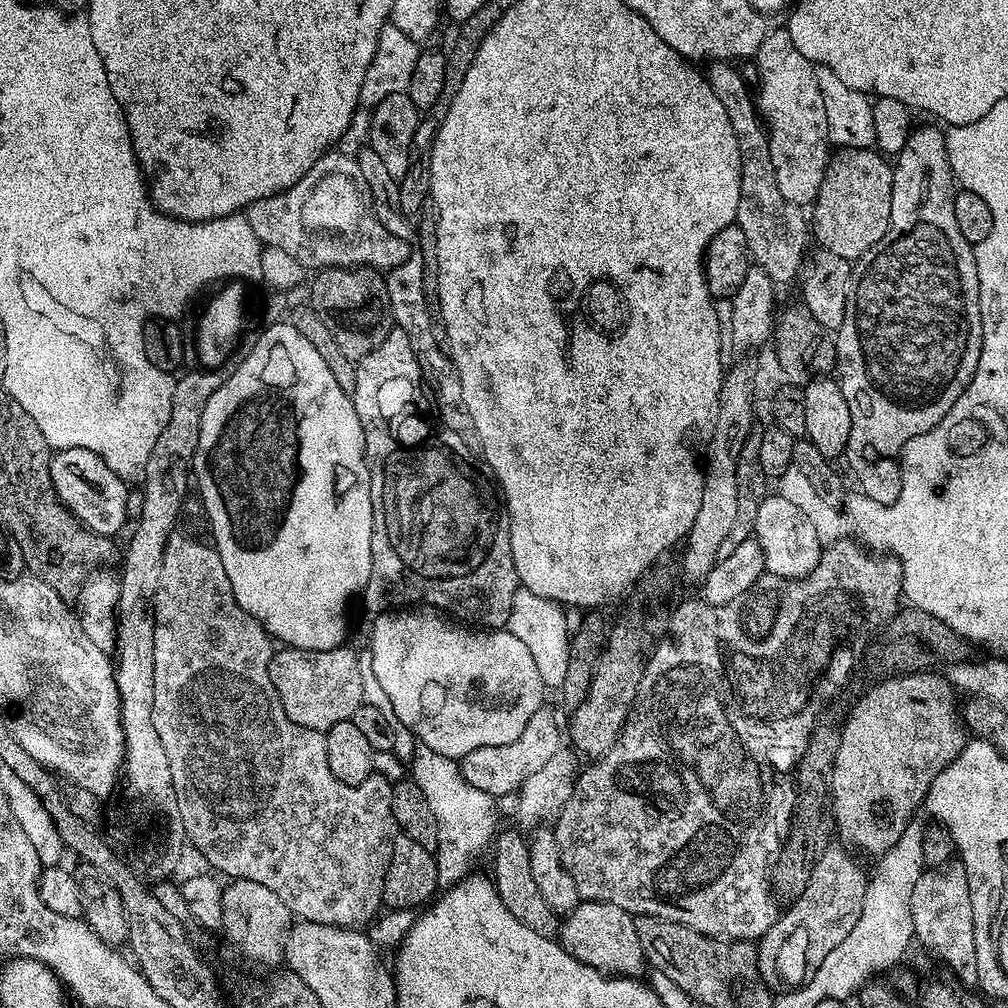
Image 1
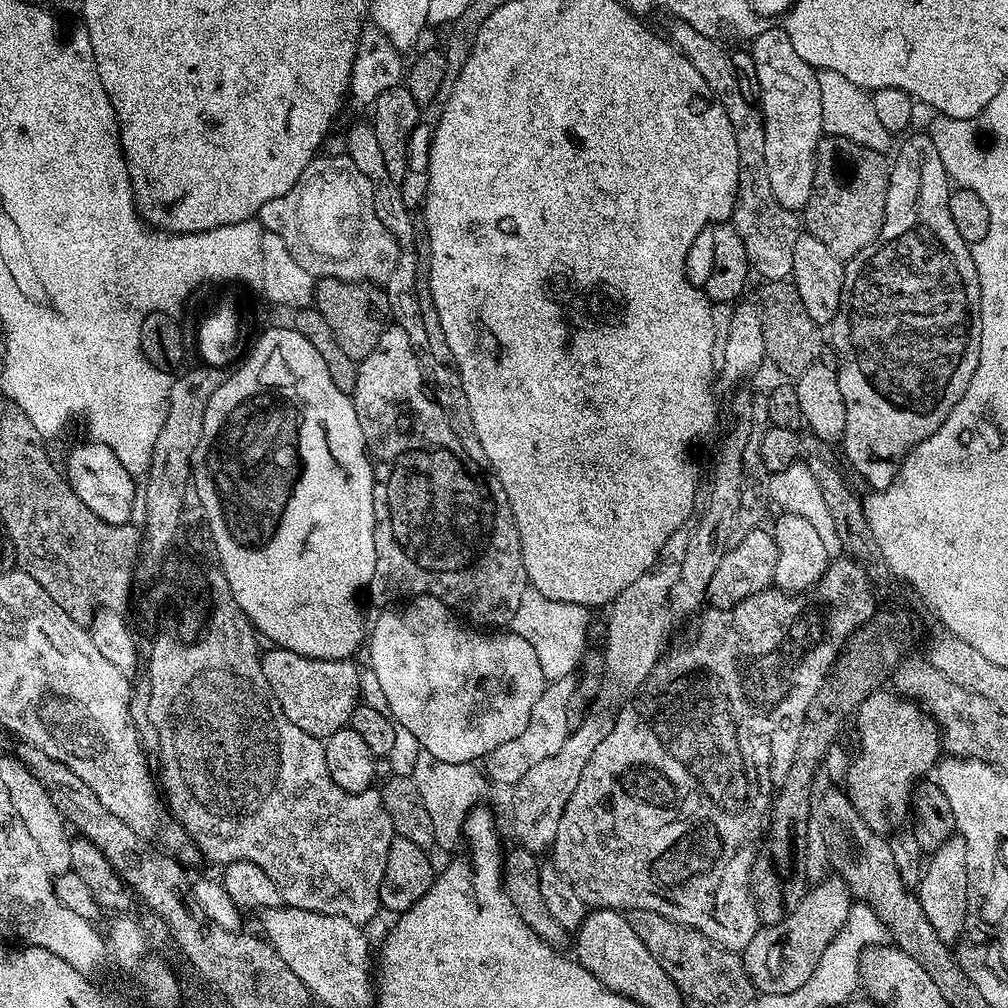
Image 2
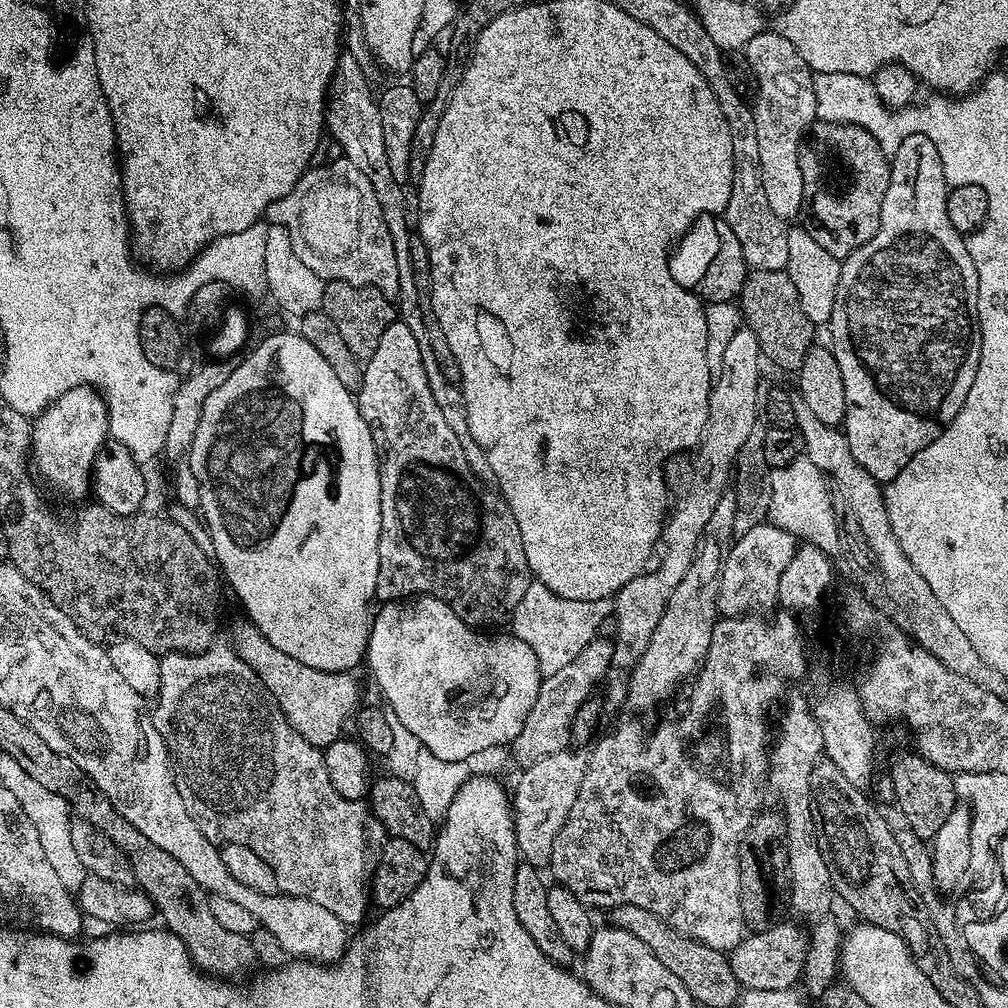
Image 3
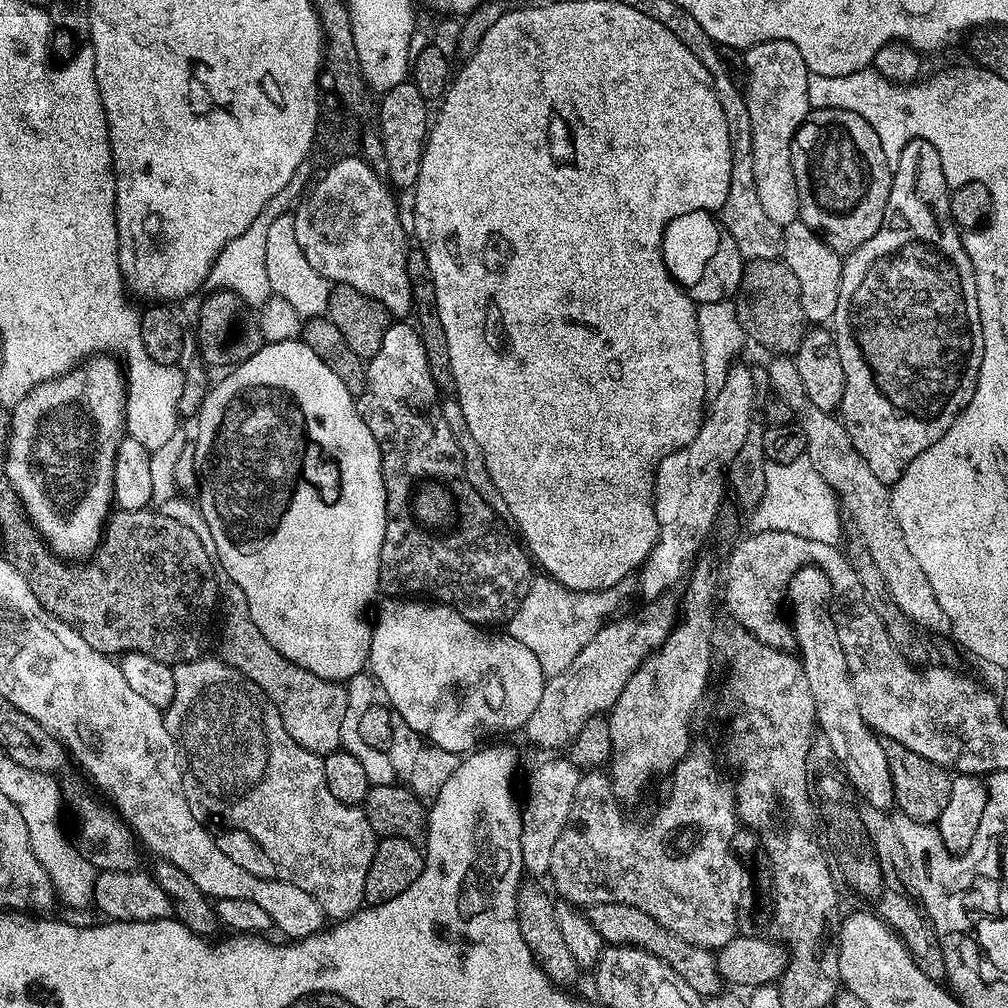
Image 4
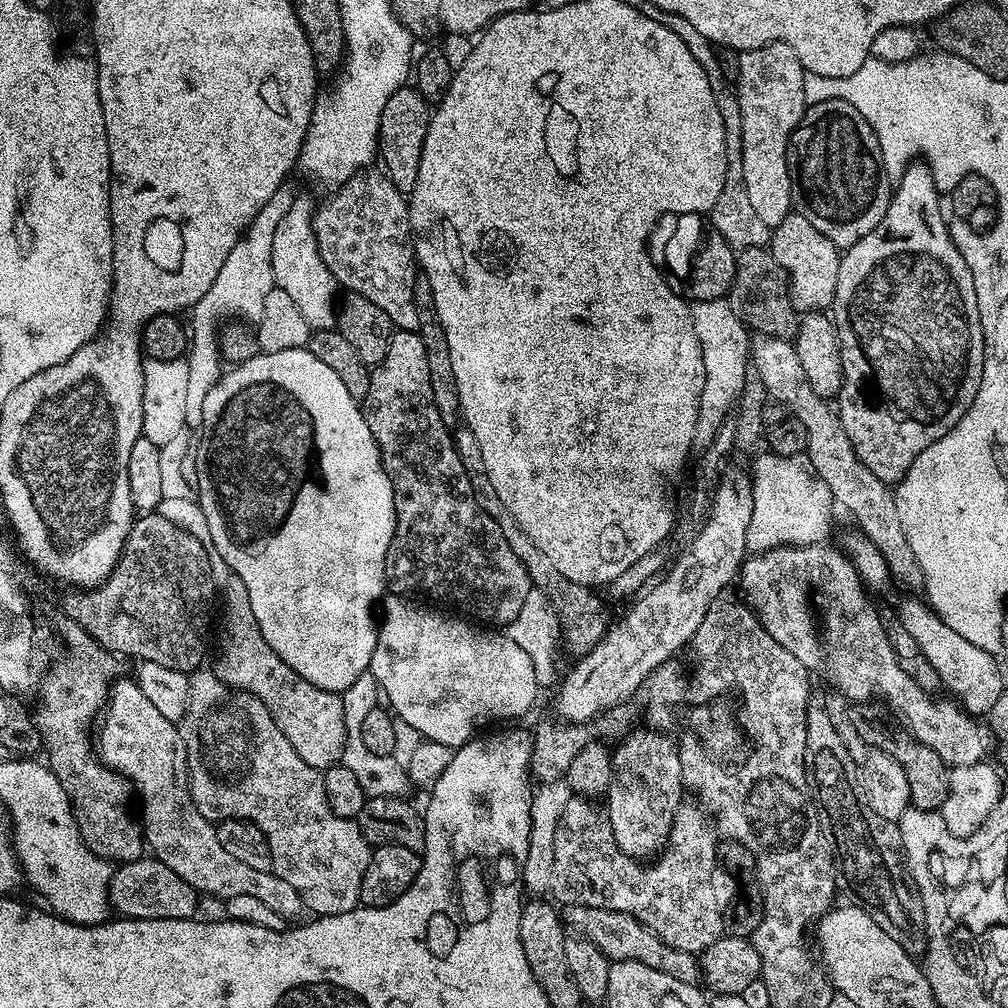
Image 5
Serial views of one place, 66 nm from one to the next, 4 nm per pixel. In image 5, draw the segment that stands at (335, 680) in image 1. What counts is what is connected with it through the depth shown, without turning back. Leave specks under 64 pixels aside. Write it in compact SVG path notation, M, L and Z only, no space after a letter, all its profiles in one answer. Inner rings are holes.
M210 555L210 574L216 583L219 603L224 603L220 612L220 633L214 636L216 661L210 664L211 671L232 688L253 692L266 706L270 718L274 718L278 730L286 734L302 762L321 770L341 763L344 749L350 744L341 693L322 690L314 686L314 682L306 682L302 674L294 674L294 670L290 670L290 666L270 650L270 642L266 642L266 638L262 638L262 630L258 630L254 610L250 610L250 594L246 594L242 578L226 566L221 556Z

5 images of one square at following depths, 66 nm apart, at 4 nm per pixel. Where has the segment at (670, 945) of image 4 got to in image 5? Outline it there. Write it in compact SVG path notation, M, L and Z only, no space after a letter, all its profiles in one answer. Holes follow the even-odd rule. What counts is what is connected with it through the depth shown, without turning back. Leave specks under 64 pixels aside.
M566 904L562 908L562 920L575 935L585 936L590 942L594 942L594 946L598 946L598 950L602 950L602 954L610 962L618 960L642 962L642 966L651 966L654 970L662 970L662 974L670 974L670 978L678 978L678 982L695 985L701 983L700 961L697 953L678 950L674 946L662 942L662 938L658 938L658 934L654 934L649 928L642 926L642 922L638 922L638 918L634 918L630 914L622 914L618 910L602 910L598 906Z

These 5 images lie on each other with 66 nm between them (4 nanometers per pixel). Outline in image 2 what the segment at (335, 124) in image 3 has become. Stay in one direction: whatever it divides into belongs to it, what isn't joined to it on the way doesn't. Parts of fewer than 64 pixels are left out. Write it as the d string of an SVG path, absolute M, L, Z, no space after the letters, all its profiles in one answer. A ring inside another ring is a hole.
M371 123L356 124L352 129L346 132L348 140L348 157L366 174L366 178L372 184L374 190L374 206L378 218L383 220L384 225L392 231L400 245L400 257L398 266L394 274L390 274L386 285L388 301L392 307L392 320L406 334L410 334L410 342L417 350L427 349L428 339L426 338L426 326L422 318L426 315L425 309L420 309L420 296L416 293L416 271L422 268L420 256L416 252L418 237L412 229L413 213L404 207L402 194L400 193L399 183L390 178L390 170L386 170L386 162L382 159L382 149L378 146L378 134L374 134Z

